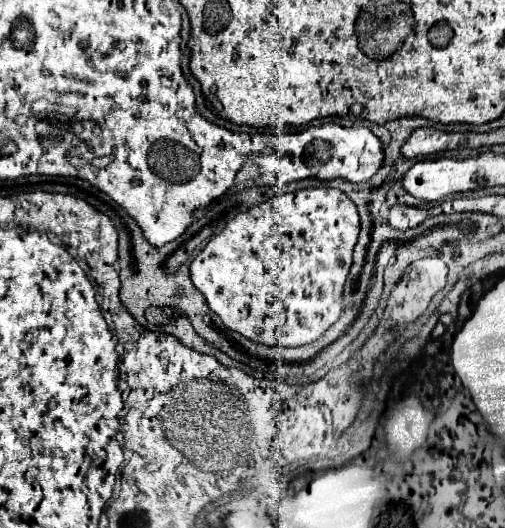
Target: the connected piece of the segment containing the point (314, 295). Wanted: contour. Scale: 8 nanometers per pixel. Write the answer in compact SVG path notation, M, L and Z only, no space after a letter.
M304 188L280 194L240 212L218 236L210 238L190 264L190 278L228 330L268 346L304 346L320 338L344 312L342 294L358 232L356 204L336 188Z

